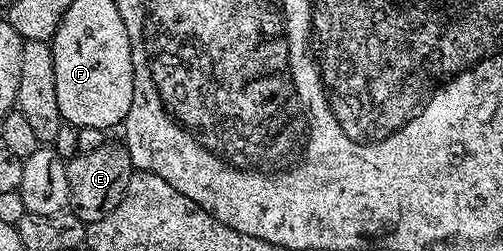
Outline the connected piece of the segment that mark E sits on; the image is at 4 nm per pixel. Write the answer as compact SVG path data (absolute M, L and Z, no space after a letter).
M107 141L97 149L75 155L66 165L70 194L69 210L86 225L94 223L100 217L108 217L108 213L112 213L112 209L120 205L128 189L128 181L134 176L135 170L128 149L121 142Z

